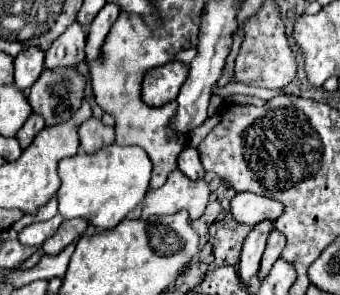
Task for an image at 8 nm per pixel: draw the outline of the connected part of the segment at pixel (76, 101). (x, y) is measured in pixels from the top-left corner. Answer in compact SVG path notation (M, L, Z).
M75 68L45 70L43 76L29 90L29 104L33 112L45 118L47 126L69 120L81 106L85 78Z

